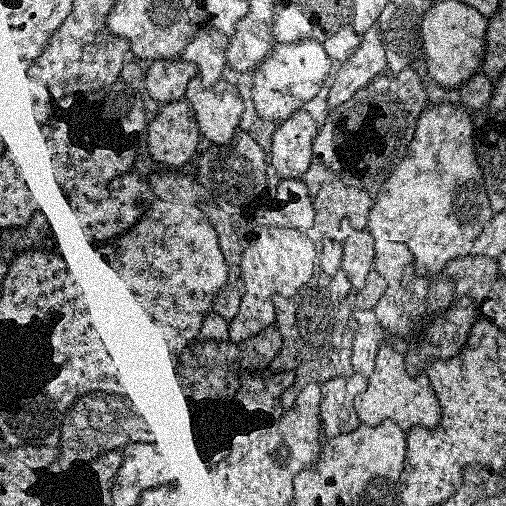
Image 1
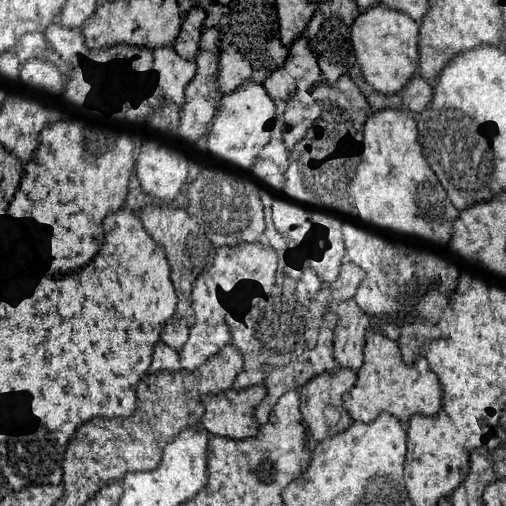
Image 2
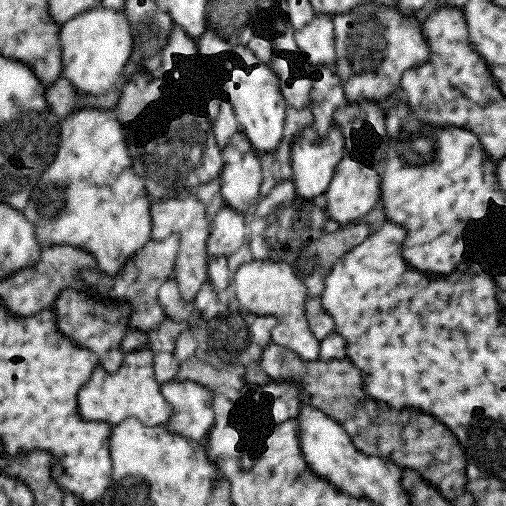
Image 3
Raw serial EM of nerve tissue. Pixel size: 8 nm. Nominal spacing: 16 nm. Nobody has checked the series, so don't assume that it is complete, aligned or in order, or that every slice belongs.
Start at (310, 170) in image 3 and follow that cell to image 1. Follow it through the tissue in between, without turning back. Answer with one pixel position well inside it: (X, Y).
(218, 113)

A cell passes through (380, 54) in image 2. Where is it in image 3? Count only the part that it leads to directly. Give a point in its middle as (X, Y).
(95, 43)

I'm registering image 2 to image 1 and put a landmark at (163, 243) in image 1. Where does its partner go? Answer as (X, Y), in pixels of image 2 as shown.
(117, 278)

